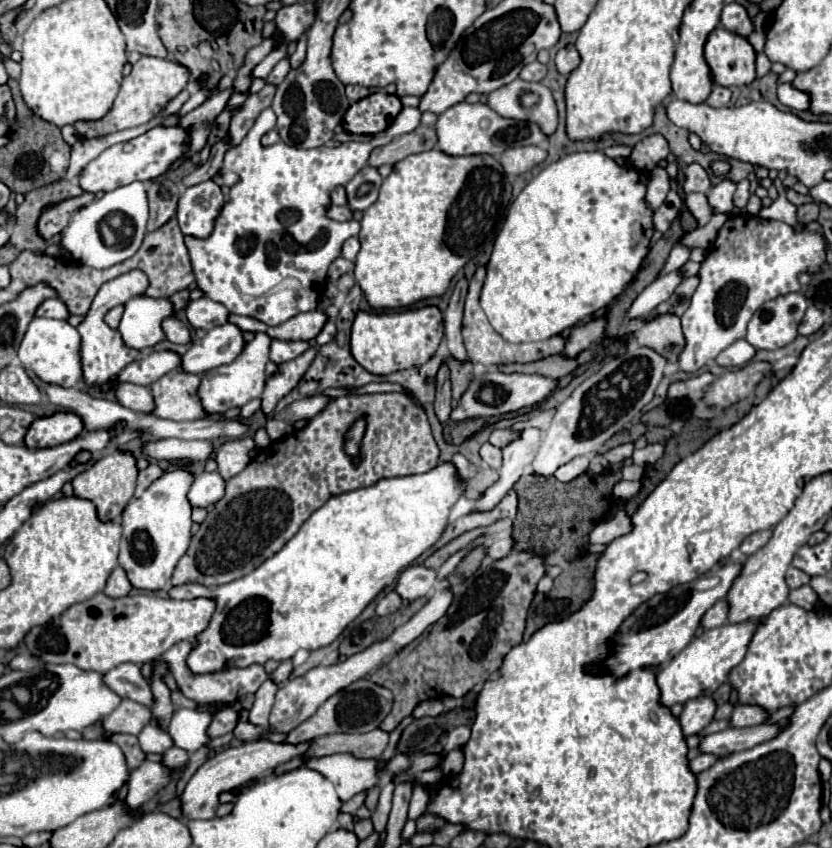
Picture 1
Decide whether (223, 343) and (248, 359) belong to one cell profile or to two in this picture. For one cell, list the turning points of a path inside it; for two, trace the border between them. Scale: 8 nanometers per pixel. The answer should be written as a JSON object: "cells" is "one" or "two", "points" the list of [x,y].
{"cells":"two","points":[[202,376],[204,372],[209,372],[211,369],[216,369],[221,365],[228,365],[230,362],[233,362],[239,356],[246,343]]}

